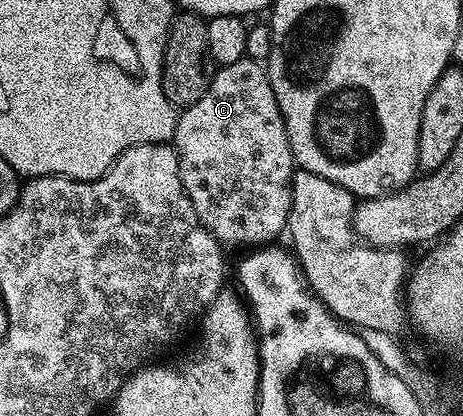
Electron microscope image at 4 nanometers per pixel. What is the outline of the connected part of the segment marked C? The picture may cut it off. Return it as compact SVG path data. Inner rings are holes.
M241 58L236 60L236 64L228 64L227 66L218 66L213 71L208 88L204 92L204 96L200 96L200 100L196 100L196 104L185 107L179 113L178 123L174 129L174 137L172 145L178 163L180 164L180 180L184 184L184 192L188 196L188 200L192 200L192 208L196 212L196 216L200 220L200 224L204 224L204 228L212 235L223 247L229 246L250 246L246 248L261 248L267 244L273 243L278 233L286 230L286 221L290 215L292 208L292 182L294 180L294 171L296 163L294 161L294 153L290 147L288 140L288 132L286 131L286 121L280 112L280 104L276 104L276 92L272 92L272 84L267 67L260 62L254 62L251 58Z

